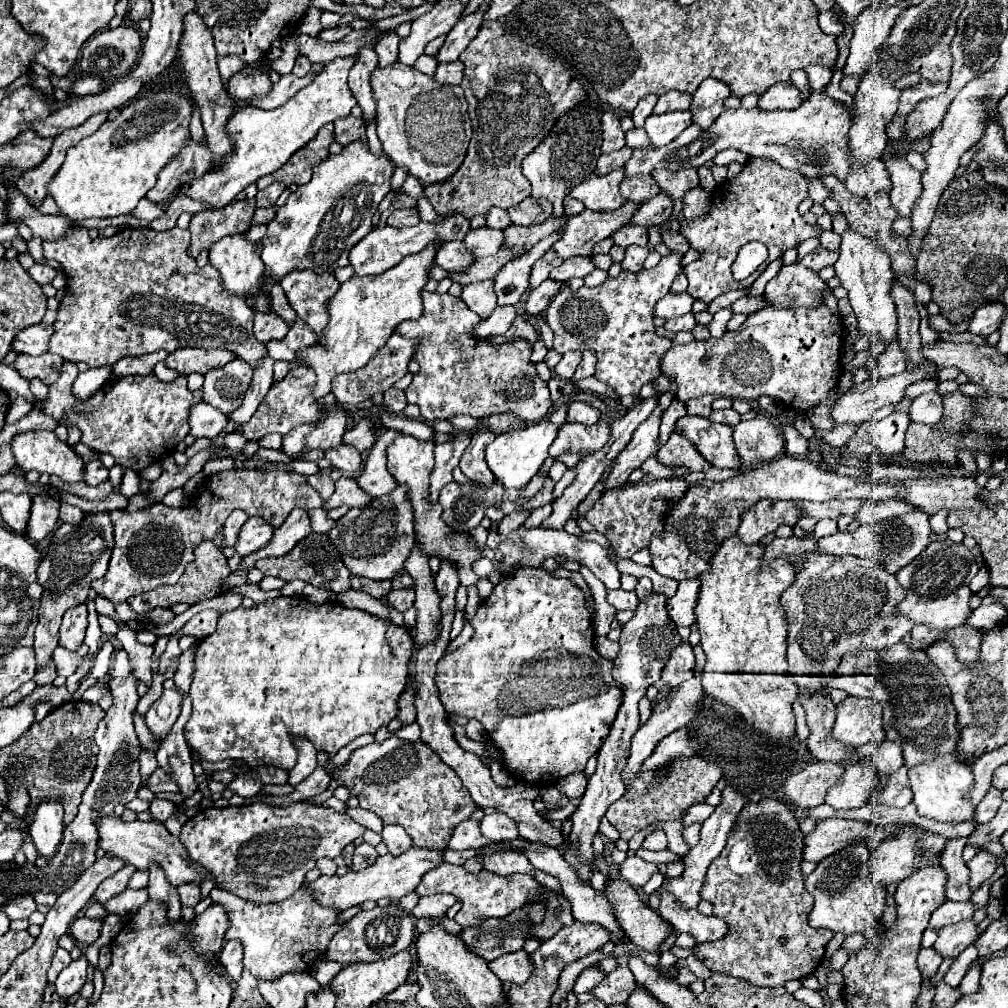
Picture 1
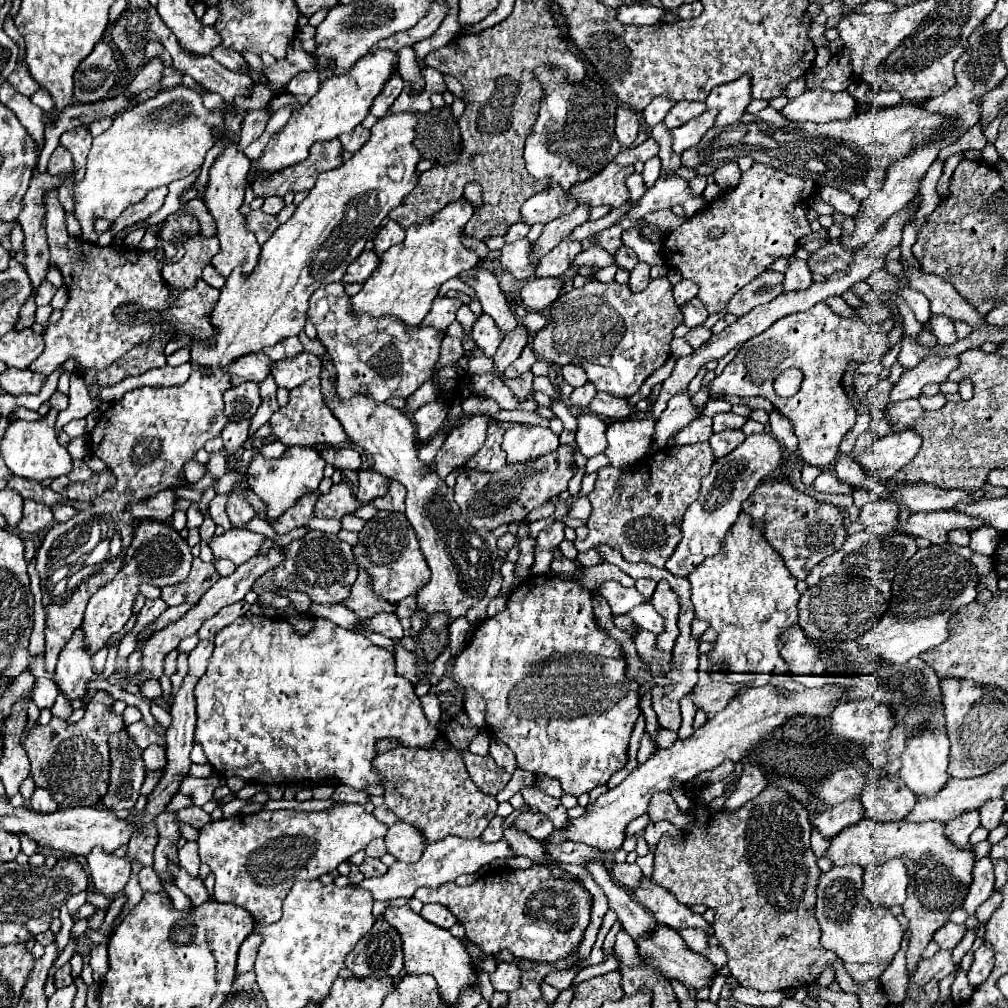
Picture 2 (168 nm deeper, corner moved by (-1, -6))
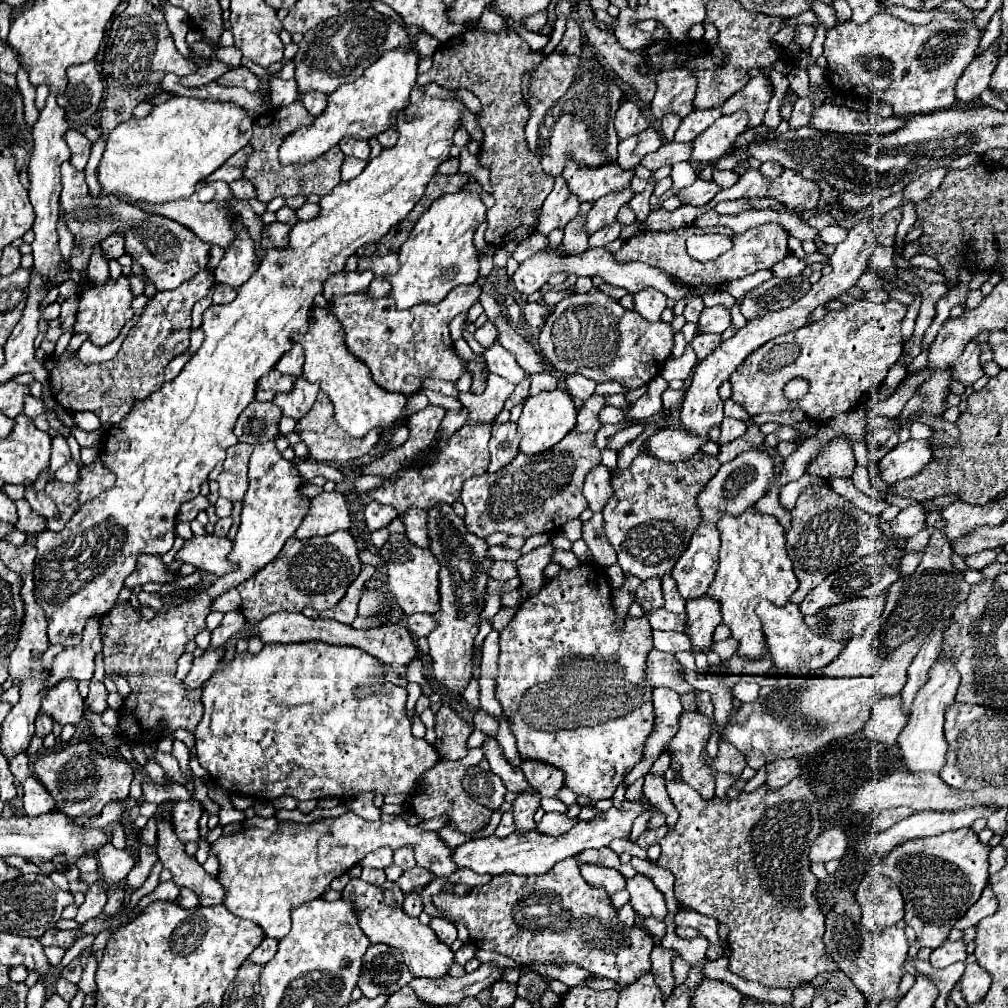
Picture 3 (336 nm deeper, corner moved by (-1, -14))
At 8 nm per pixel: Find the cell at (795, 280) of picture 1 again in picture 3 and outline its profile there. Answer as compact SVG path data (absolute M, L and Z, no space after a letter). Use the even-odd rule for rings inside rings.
M788 254L784 260L776 262L776 266L772 266L772 274L774 276L780 276L780 278L790 278L790 276L800 274L804 268L806 268L806 262L804 260Z

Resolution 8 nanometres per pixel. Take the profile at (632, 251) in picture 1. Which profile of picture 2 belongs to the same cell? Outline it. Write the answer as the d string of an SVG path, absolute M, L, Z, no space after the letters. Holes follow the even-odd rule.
M638 262L630 270L630 282L628 284L632 286L632 290L640 292L640 290L644 290L648 286L648 282L650 282L650 266L646 262Z

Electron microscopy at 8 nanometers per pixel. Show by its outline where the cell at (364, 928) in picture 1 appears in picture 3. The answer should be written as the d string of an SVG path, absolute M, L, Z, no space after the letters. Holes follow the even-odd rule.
M372 944L364 954L358 988L366 998L376 998L380 994L390 996L412 978L400 950L386 944Z

